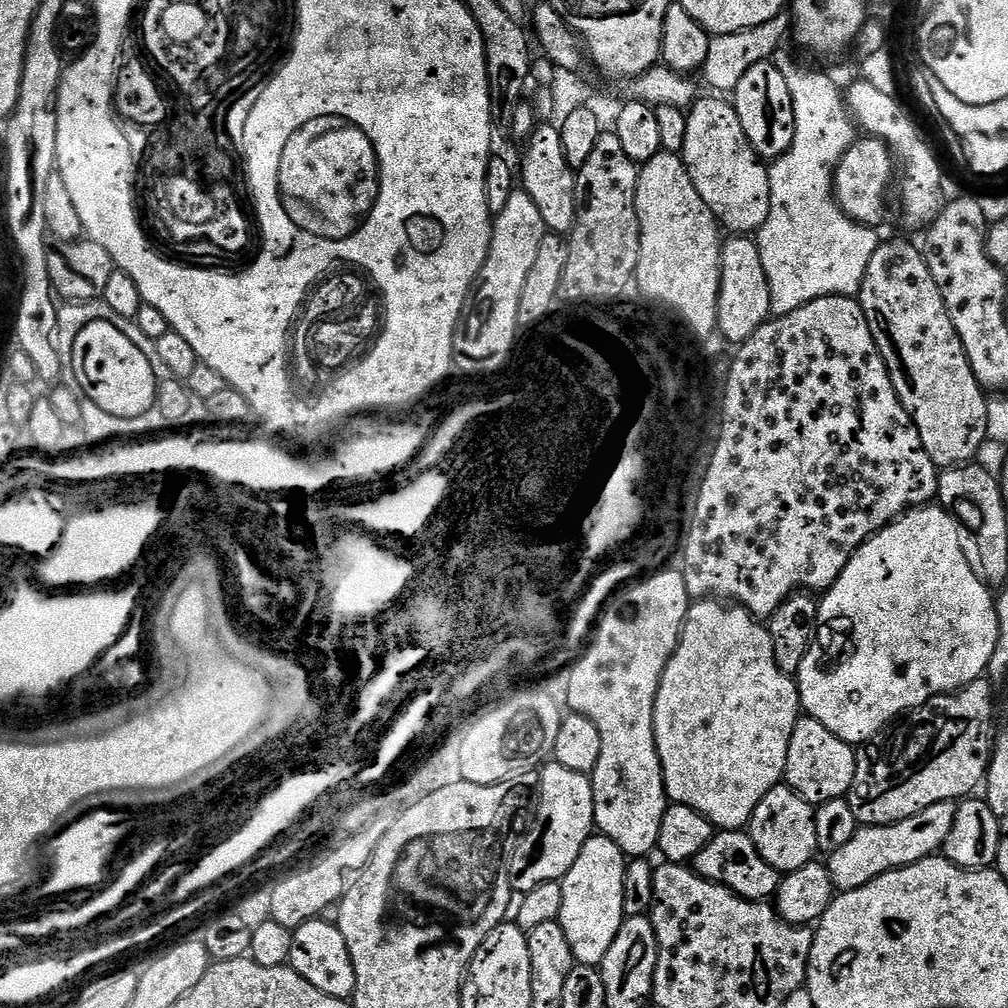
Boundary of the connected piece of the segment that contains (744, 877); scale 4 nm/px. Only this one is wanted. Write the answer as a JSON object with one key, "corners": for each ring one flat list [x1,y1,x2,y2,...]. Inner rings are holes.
{"corners":[[744,830,717,831,712,840,706,842,706,846,702,846,694,861,694,867,702,878,726,886,744,900,771,901,780,889,782,879,782,873,766,863,762,854,758,854,751,835]]}

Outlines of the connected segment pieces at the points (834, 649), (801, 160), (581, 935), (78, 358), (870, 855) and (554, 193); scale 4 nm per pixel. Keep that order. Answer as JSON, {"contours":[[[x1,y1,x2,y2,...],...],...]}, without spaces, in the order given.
{"contours":[[[921,506,904,513,903,516,876,532,846,562,846,570,833,582,831,588,823,593,816,609,814,635,808,653,802,658,798,673,800,706,807,715,813,716,826,730,830,730,847,744,863,746,897,718,909,713,913,708,927,705,935,696,955,694,967,684,981,679,988,671,990,658,994,658,994,646,998,646,998,614,996,613,996,596,993,589,981,580,976,573,973,561,966,551,966,544,960,541,962,529,956,517,943,506]],[[788,46,777,49,774,63,777,70,786,78,786,86,790,86,790,98,794,106,794,142,790,150,771,161,768,168,770,214,760,231,755,233,754,239,756,249,762,258,762,270,766,270,770,286,772,312,778,316,785,316,801,308,803,304,809,304,811,300,823,296,855,297,864,281,866,266,882,240,881,237,876,237,875,227,852,220,836,203,834,195,836,168,840,165,840,159,844,157,848,147,858,136,858,128,848,111,842,88,820,72,799,68]],[[593,834,582,846,574,866,560,881,562,886,562,910,559,922,570,942,572,958,576,964,599,966,610,950,610,942,618,934,626,919,622,910,622,878,626,867,624,852,614,841]],[[96,321,78,334,74,342,70,372,76,375,75,387,83,395,89,396,106,414,129,420,138,418,157,407,158,380,154,376,154,370,151,369,147,356,142,354,142,351,138,350,134,343,110,322]],[[935,804,926,806,918,814,897,824,874,824,871,826,857,827,854,838,850,842,838,846,827,857,828,873,832,879,832,887,837,893,858,890,866,886,874,878,892,872,895,868,905,868,927,856,937,855,943,849,946,838,954,826,957,805]],[[541,123,533,130,523,148,524,157,520,160,520,168,518,164,522,190,534,198,534,206,538,206,542,222,549,233,571,233,576,224,576,172,566,162,560,130,550,123]]]}

